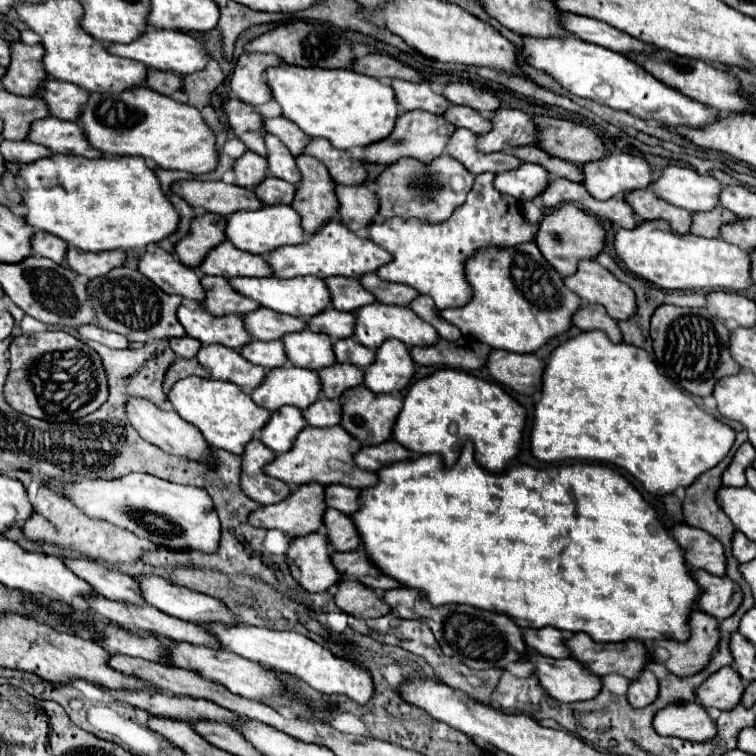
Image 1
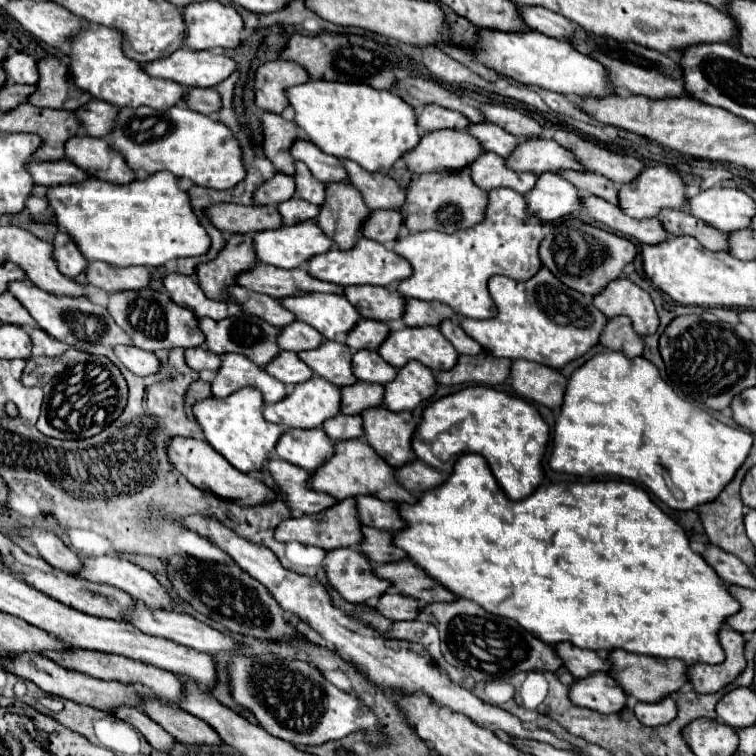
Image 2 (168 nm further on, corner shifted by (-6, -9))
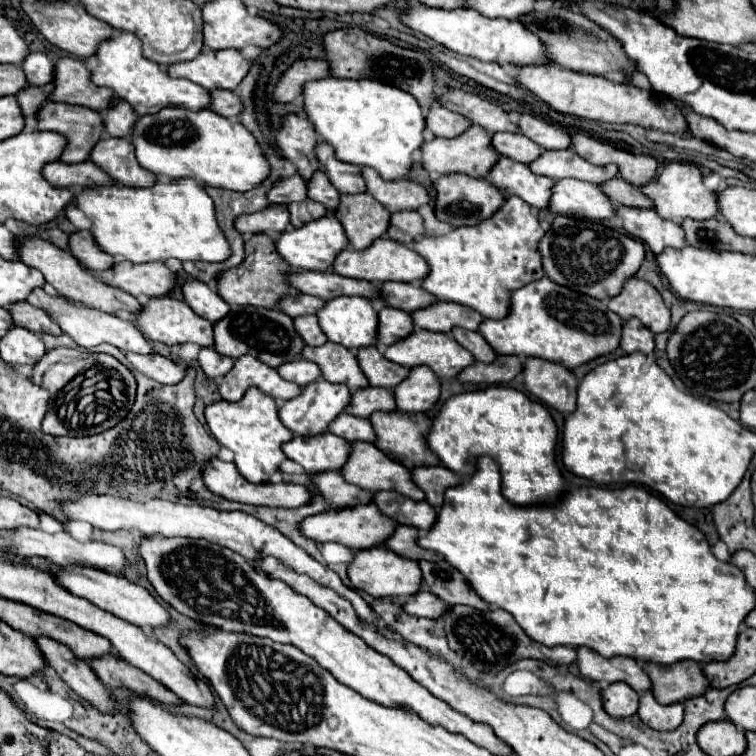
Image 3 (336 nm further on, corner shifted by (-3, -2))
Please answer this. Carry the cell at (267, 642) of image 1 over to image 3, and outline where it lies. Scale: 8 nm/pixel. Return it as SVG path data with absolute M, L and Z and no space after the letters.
M65 566L61 570L61 574L55 578L57 584L65 586L69 592L87 598L89 602L97 604L99 608L115 614L121 620L127 620L131 624L137 626L153 626L153 628L161 628L173 622L171 614L149 594L149 590L145 590L139 584L129 582L123 576L115 576L115 574L107 574L103 570L95 570L95 568L87 568L87 566Z

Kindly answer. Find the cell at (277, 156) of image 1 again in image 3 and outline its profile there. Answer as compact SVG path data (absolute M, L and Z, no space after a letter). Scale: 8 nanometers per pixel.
M317 170L311 180L307 180L307 198L321 202L329 212L333 212L339 204L337 188L329 182L327 174L321 170Z

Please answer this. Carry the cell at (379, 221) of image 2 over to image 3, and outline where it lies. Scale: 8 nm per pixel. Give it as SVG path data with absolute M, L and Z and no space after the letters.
M395 212L391 214L389 230L385 232L385 236L401 244L411 244L415 238L423 236L423 218L419 216L419 212Z

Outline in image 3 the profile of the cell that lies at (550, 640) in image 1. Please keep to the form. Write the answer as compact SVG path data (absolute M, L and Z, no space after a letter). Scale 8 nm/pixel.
M575 648L577 650L577 664L583 678L595 682L627 682L633 690L649 690L649 676L637 664L637 660L627 656L613 656L603 658L601 654L589 648Z

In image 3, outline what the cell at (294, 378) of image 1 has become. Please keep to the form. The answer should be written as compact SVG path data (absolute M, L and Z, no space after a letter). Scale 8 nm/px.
M317 380L317 382L311 382L309 386L303 386L303 394L287 400L279 408L279 418L295 434L317 436L317 434L323 434L327 430L327 424L345 410L345 406L349 404L349 398L351 398L351 390L347 386L331 384L327 380Z

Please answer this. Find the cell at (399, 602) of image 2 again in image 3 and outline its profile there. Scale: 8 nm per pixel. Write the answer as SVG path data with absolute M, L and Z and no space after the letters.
M419 590L417 594L413 594L405 604L403 610L411 616L425 616L425 618L441 618L441 614L447 610L449 606L445 602L441 602L435 594L431 594L429 590Z

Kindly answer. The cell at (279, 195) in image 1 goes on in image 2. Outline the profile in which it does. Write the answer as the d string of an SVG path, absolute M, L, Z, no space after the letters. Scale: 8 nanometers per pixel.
M292 197L284 203L278 205L278 211L282 213L282 219L284 219L284 225L296 225L300 221L306 221L306 219L316 219L318 213L320 213L320 207L318 205L312 205L300 197Z

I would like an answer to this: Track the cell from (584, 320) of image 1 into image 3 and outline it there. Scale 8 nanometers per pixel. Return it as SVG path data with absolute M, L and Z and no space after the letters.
M629 318L623 322L623 334L621 334L621 348L631 354L631 352L643 352L649 354L653 352L653 334L637 320Z

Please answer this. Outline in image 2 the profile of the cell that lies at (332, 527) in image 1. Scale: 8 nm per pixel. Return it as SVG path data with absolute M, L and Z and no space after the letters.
M364 527L364 543L360 545L360 551L364 551L364 555L370 557L374 565L394 563L408 557L406 553L402 553L402 549L392 547L390 531L378 531L374 527Z

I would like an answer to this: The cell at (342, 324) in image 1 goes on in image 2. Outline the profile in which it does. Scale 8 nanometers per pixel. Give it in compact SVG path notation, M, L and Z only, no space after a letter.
M364 319L364 321L360 321L352 329L352 333L348 333L346 343L352 349L370 349L370 351L376 351L384 343L384 339L388 337L388 333L390 333L388 323L374 321L374 319Z

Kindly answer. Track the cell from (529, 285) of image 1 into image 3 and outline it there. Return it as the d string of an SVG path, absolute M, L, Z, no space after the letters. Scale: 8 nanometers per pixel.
M547 276L513 290L509 296L509 314L501 320L485 318L479 328L479 334L497 354L537 356L571 370L619 346L623 320L597 298L573 292Z

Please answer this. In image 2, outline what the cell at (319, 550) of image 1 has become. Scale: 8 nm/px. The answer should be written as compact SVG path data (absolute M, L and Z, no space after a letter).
M354 547L328 551L324 569L332 587L350 603L378 599L390 587L390 581L380 579L368 557Z

